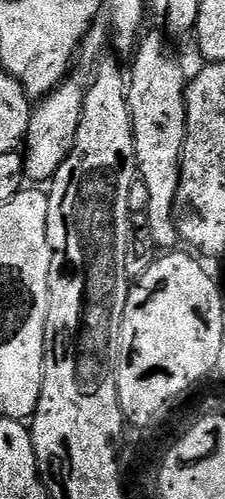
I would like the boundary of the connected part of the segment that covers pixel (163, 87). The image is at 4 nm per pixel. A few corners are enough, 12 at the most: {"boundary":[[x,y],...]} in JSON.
{"boundary":[[139,41],[127,94],[147,229],[178,244],[186,76],[167,42]]}

